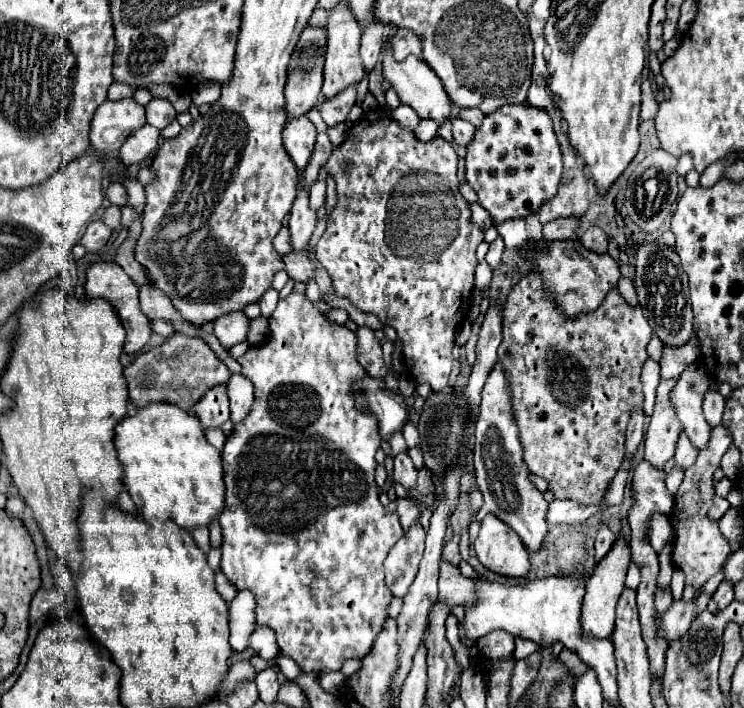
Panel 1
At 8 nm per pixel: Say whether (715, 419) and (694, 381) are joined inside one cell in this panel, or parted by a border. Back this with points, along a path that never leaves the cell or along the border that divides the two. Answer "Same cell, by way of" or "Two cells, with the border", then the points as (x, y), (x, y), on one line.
Two cells, with the border (712, 428), (705, 419), (702, 404), (704, 394), (708, 391), (708, 388), (713, 387)

